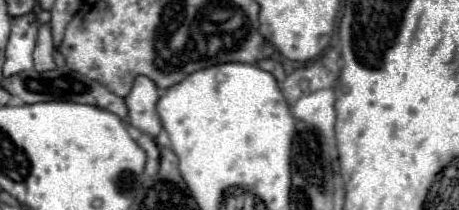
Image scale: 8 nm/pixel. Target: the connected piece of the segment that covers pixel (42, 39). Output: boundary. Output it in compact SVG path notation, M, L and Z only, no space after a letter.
M49 25L39 27L39 39L35 47L35 69L37 71L53 71L55 61L53 61L53 41L51 41L51 31Z

